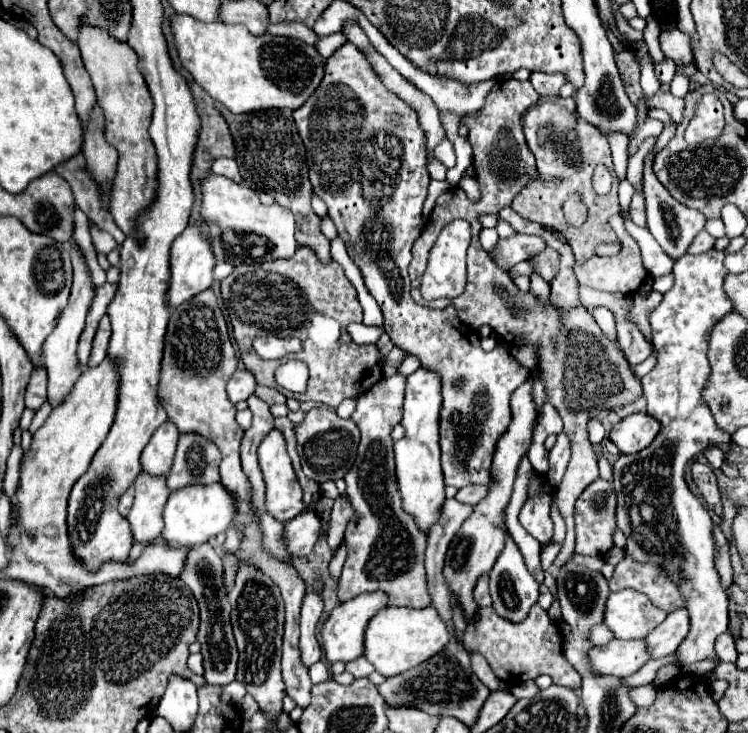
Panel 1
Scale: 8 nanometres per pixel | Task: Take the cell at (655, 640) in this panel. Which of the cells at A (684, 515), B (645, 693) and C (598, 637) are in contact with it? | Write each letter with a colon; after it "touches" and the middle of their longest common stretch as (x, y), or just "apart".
A: touches (689, 629)
B: apart
C: apart

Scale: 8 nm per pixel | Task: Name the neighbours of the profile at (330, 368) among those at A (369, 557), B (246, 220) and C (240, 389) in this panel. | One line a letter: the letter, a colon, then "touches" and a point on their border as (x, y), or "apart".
A: touches (370, 390)
B: touches (268, 260)
C: touches (253, 375)

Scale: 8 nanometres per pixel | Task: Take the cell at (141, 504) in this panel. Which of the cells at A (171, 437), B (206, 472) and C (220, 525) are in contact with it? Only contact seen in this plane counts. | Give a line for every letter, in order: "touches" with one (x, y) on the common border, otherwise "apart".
A: touches (153, 475)
B: touches (166, 483)
C: touches (162, 512)

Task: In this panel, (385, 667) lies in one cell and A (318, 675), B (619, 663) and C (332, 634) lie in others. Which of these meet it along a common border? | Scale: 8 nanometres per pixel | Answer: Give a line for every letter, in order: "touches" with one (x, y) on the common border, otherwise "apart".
A: apart
B: apart
C: touches (367, 625)

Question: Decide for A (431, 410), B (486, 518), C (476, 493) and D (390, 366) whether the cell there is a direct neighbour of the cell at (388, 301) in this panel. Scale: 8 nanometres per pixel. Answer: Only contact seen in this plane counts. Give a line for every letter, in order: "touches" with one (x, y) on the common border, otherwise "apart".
A: touches (438, 419)
B: touches (505, 429)
C: touches (471, 485)
D: touches (402, 349)

